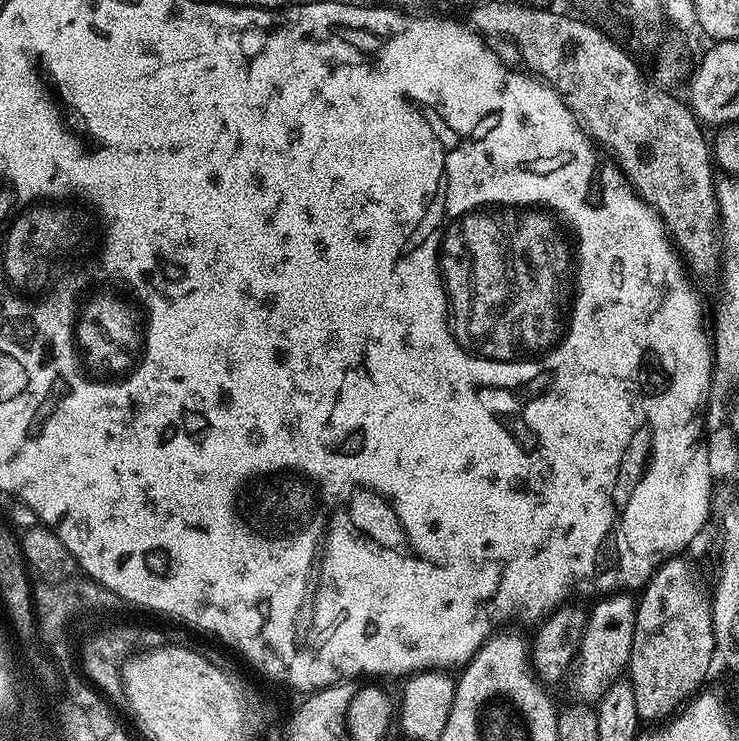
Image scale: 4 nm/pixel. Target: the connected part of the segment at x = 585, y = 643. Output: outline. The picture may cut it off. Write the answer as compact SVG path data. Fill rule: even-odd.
M613 594L595 601L587 613L576 663L570 669L572 692L580 702L599 702L615 680L627 673L634 642L637 601L628 594Z

